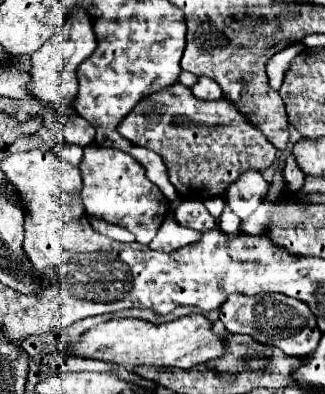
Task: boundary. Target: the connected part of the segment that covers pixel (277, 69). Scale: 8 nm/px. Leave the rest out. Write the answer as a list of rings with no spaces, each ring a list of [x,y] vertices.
[[[294,43],[294,47],[286,47],[286,51],[280,51],[278,55],[274,55],[266,67],[268,71],[268,85],[272,89],[280,89],[282,85],[282,77],[284,73],[290,69],[290,63],[304,51],[306,47],[302,43]]]

